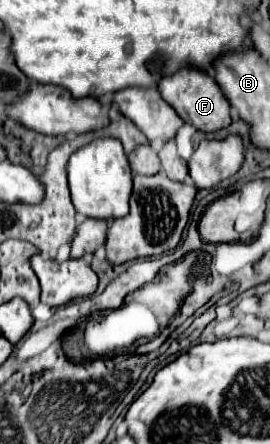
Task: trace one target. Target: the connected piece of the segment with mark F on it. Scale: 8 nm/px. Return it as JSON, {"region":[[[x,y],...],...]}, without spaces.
{"region":[[[180,70],[178,74],[164,78],[162,84],[158,84],[162,98],[178,112],[178,116],[186,122],[192,124],[196,130],[202,132],[216,132],[222,128],[228,128],[232,124],[232,116],[230,116],[230,102],[226,100],[226,96],[222,94],[220,86],[216,84],[216,80],[206,74],[206,72],[198,72],[198,70]]]}

